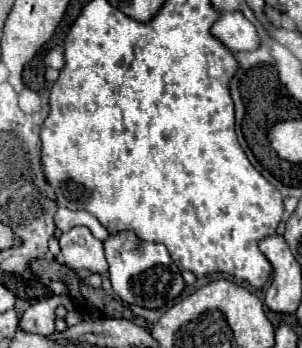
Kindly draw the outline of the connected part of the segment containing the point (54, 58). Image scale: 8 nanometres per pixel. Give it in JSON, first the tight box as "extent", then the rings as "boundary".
{"extent":[45,50,65,70],"boundary":[[[49,50],[47,54],[45,54],[45,64],[47,66],[51,66],[51,68],[55,68],[55,70],[61,70],[63,66],[65,66],[65,60],[63,60],[63,52],[61,50]]]}

